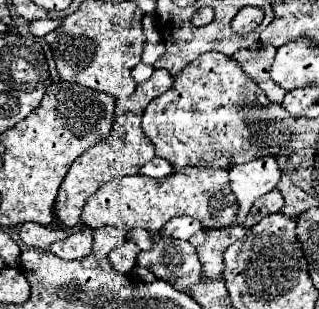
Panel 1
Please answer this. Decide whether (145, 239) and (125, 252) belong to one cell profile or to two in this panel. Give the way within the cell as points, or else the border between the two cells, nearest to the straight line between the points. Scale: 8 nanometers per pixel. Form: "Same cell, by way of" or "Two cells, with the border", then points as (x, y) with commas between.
Two cells, with the border (126, 236), (129, 240), (131, 240), (131, 242), (137, 244), (137, 246), (139, 246), (139, 248), (142, 251)

